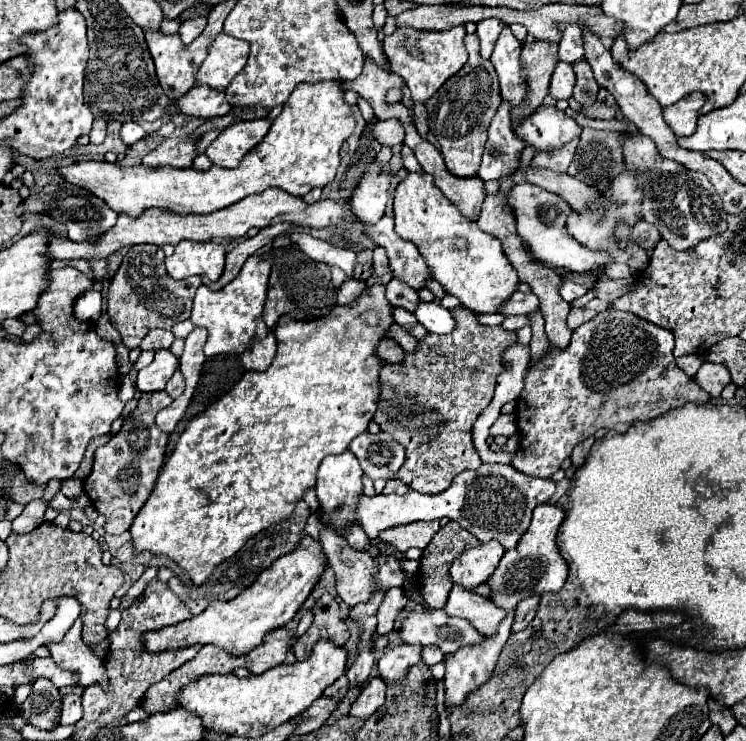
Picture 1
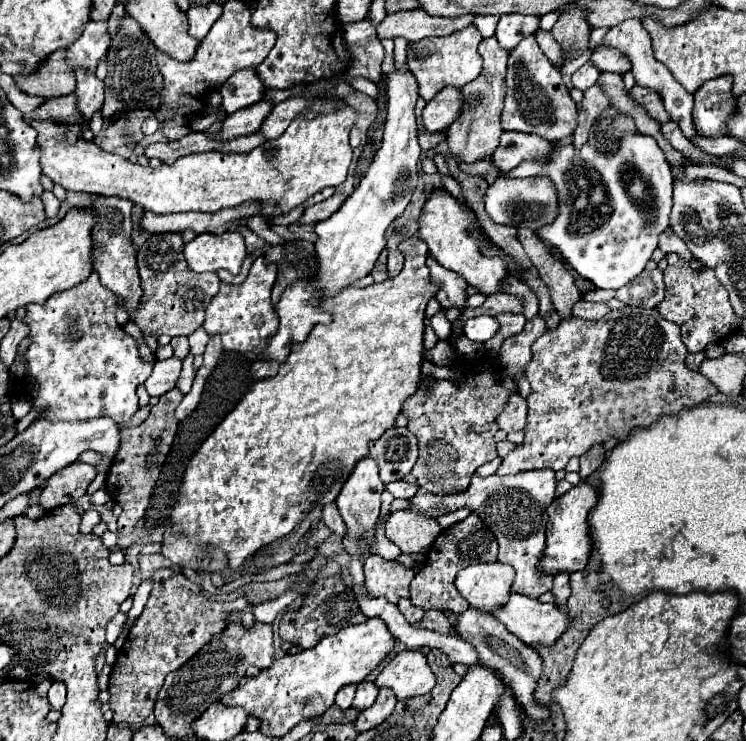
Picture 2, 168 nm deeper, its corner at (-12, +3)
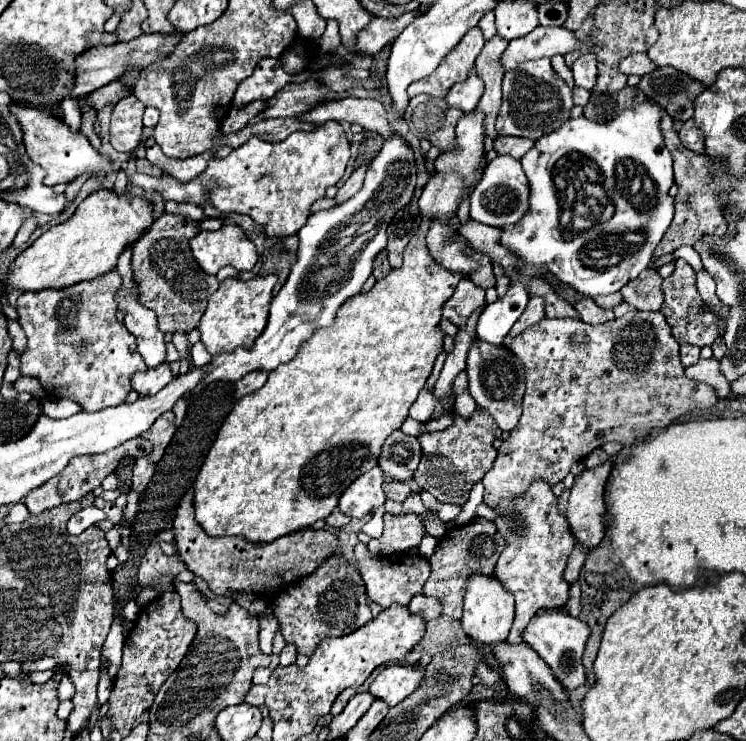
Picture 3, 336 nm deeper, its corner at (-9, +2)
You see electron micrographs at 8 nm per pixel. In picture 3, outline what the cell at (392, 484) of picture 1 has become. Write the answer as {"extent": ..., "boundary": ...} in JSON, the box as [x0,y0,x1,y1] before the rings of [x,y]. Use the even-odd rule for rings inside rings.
{"extent":[383,482,411,502],"boundary":[[[383,482],[383,490],[385,490],[385,496],[393,502],[403,502],[409,494],[411,494],[411,488],[405,484],[405,482]]]}

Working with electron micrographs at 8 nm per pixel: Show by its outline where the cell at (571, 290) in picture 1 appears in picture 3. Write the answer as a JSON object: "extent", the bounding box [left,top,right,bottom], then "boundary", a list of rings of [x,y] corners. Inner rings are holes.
{"extent":[593,292,623,308],"boundary":[[[619,292],[607,294],[607,296],[593,296],[593,300],[595,300],[599,306],[603,306],[603,308],[613,308],[613,306],[617,306],[617,304],[623,302],[623,298],[621,298]]]}

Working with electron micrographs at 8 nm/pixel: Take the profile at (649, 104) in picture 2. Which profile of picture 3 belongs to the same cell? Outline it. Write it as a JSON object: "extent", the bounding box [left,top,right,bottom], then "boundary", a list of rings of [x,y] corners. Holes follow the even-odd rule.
{"extent":[637,68,705,122],"boundary":[[[657,68],[657,72],[641,76],[637,88],[641,88],[647,98],[663,106],[673,120],[681,122],[693,116],[693,102],[705,90],[705,86],[683,76],[675,68]]]}

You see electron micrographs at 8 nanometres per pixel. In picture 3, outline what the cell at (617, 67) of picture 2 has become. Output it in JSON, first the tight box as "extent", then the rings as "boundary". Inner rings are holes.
{"extent":[619,54,657,76],"boundary":[[[629,54],[627,58],[623,58],[619,62],[619,72],[625,72],[627,76],[629,74],[637,74],[637,76],[643,76],[643,74],[649,74],[653,72],[657,66],[649,60],[647,54]]]}

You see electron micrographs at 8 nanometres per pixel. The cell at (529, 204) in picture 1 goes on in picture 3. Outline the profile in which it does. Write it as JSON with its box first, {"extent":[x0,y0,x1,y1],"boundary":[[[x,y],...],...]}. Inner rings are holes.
{"extent":[471,156,529,228],"boundary":[[[497,156],[487,164],[481,182],[475,186],[475,192],[471,196],[471,218],[495,228],[513,226],[529,210],[529,192],[529,182],[525,178],[521,162],[513,160],[511,156]]]}

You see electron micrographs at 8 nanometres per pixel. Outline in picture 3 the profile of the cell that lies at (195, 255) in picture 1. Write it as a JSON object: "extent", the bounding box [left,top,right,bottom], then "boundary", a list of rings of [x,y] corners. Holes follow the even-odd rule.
{"extent":[189,224,257,274],"boundary":[[[223,224],[215,232],[199,232],[189,244],[197,264],[207,274],[215,274],[223,266],[233,266],[237,272],[243,272],[251,270],[257,262],[253,242],[237,224]]]}

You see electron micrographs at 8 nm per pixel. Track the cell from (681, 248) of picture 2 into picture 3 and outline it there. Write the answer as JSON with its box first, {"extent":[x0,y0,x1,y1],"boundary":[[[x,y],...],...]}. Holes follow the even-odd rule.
{"extent":[697,268,729,318],"boundary":[[[703,268],[697,270],[697,288],[699,288],[701,298],[703,298],[703,300],[705,300],[721,318],[725,318],[729,308],[727,308],[723,302],[717,300],[717,296],[715,296],[715,282],[711,280],[711,276],[709,276]]]}

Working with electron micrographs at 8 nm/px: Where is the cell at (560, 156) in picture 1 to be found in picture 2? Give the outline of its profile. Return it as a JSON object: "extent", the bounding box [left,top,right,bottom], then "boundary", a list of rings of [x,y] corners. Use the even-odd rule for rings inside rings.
{"extent":[572,83,610,147],"boundary":[[[596,83],[592,85],[588,91],[584,91],[584,99],[582,99],[582,107],[578,111],[578,127],[574,131],[574,139],[572,143],[576,147],[582,147],[588,141],[588,131],[592,127],[592,123],[598,119],[598,115],[610,105],[608,95],[604,95],[602,87]]]}

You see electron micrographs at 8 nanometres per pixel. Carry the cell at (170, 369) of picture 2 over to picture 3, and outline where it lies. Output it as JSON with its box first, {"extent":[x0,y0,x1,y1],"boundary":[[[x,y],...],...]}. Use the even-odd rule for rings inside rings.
{"extent":[133,362,173,396],"boundary":[[[163,362],[155,368],[149,368],[147,372],[139,372],[137,376],[133,376],[133,390],[137,390],[141,396],[153,396],[171,380],[173,380],[173,372],[169,364]]]}

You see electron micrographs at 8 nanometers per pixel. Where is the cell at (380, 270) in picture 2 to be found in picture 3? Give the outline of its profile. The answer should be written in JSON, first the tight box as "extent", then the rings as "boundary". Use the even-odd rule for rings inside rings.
{"extent":[373,252,391,280],"boundary":[[[381,252],[381,256],[377,256],[377,264],[373,264],[373,276],[377,280],[385,278],[391,272],[391,266],[387,262],[387,252]]]}

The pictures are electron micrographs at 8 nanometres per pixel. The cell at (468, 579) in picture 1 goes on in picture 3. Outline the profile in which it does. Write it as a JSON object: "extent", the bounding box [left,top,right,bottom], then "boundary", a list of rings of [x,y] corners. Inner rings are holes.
{"extent":[461,574,515,644],"boundary":[[[471,574],[467,576],[465,582],[465,600],[463,600],[463,616],[461,616],[461,626],[471,636],[473,640],[481,644],[491,644],[505,640],[511,624],[515,618],[515,600],[513,594],[507,592],[503,582],[497,576],[487,576],[487,574]]]}

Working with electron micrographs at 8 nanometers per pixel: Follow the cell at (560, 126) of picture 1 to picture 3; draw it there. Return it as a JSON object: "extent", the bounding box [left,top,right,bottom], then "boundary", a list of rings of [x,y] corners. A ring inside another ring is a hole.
{"extent":[495,58,573,140],"boundary":[[[539,58],[519,64],[519,68],[505,72],[503,106],[495,126],[499,136],[523,136],[523,138],[539,140],[541,136],[561,128],[561,124],[569,120],[571,108],[573,108],[571,88],[565,84],[563,78],[559,78],[553,72],[549,58]]]}

